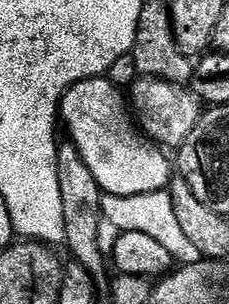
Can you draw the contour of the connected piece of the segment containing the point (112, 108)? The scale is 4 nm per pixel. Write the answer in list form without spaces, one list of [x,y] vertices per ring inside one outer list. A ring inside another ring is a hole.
[[[108,75],[92,76],[75,86],[66,90],[61,97],[60,119],[65,119],[65,124],[69,127],[69,136],[73,139],[73,144],[78,148],[86,166],[93,171],[93,176],[103,193],[110,196],[138,196],[144,192],[160,192],[168,189],[169,166],[171,170],[171,160],[164,156],[160,147],[152,143],[144,142],[140,144],[137,140],[128,140],[113,123],[117,120],[117,111],[121,108],[121,92],[109,81]]]

